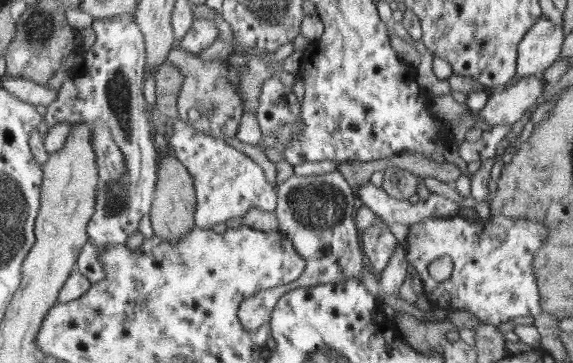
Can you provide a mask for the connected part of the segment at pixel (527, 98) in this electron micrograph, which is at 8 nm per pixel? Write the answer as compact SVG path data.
M541 75L524 76L516 78L504 89L489 90L486 107L480 111L482 121L491 126L511 126L528 107L538 102L545 85Z

